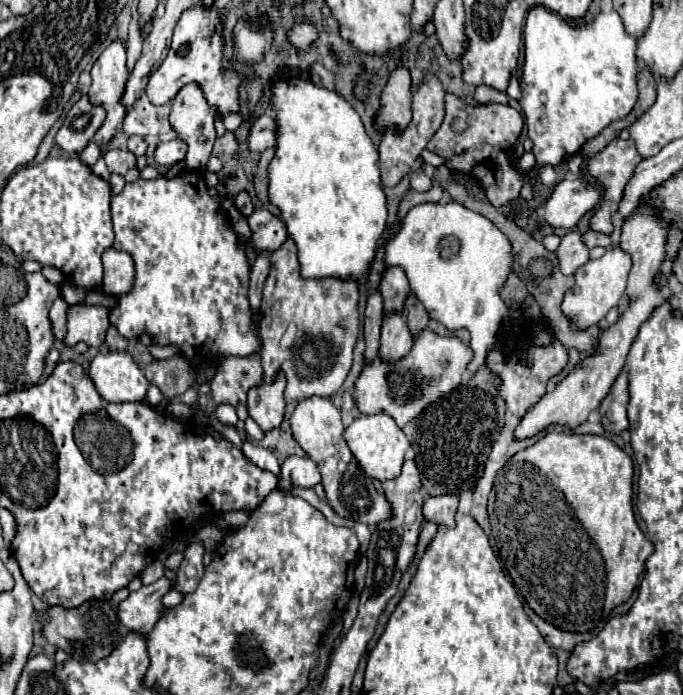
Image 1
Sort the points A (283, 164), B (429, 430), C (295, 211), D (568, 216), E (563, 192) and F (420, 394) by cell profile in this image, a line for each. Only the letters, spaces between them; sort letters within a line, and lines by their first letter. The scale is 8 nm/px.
A C
B
D E
F

